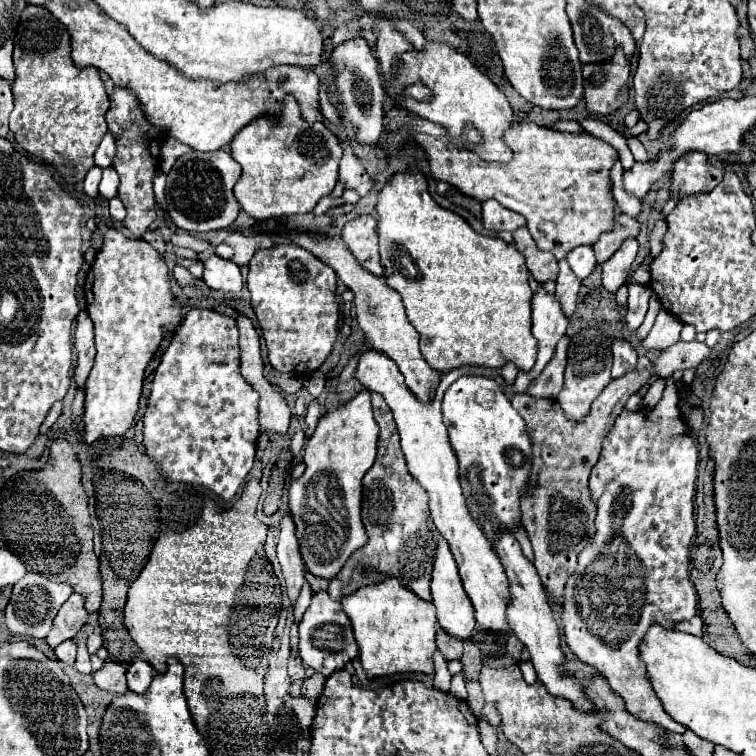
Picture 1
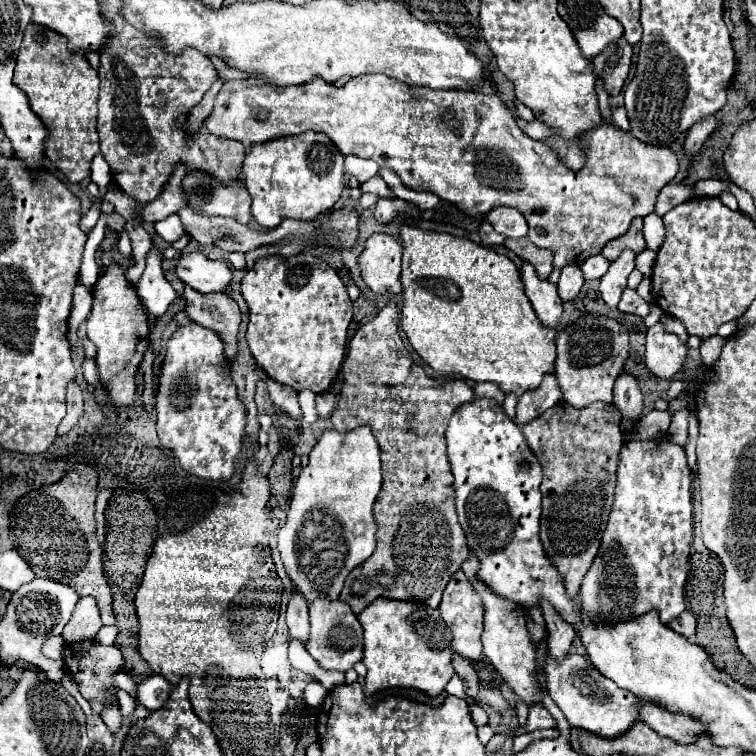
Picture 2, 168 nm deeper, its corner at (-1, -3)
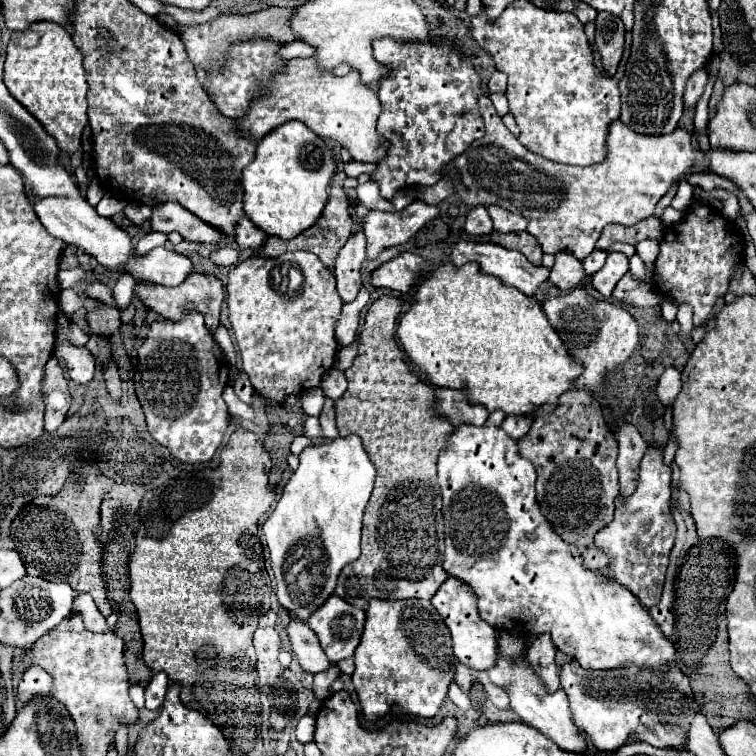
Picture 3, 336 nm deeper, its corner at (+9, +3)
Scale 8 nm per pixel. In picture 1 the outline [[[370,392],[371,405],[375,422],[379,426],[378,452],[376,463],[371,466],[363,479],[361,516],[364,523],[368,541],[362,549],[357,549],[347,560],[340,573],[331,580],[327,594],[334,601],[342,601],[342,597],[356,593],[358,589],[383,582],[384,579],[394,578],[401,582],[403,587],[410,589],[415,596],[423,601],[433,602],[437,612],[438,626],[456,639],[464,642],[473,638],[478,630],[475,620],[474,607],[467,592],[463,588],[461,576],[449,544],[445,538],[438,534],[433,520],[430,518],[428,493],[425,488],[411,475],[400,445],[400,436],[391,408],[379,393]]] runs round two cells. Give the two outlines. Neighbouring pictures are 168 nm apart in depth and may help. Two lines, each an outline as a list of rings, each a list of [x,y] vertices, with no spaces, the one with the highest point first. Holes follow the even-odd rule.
[[[369,392],[374,419],[380,431],[376,463],[363,479],[361,516],[368,541],[352,554],[340,573],[330,581],[327,594],[330,599],[340,602],[342,597],[356,593],[358,589],[394,578],[415,596],[432,602],[431,578],[437,538],[428,529],[428,493],[409,471],[391,408],[382,395]]]
[[[428,518],[428,529],[434,532],[437,538],[434,565],[432,566],[431,594],[432,602],[437,612],[438,626],[449,633],[449,635],[452,635],[452,637],[461,640],[461,642],[470,640],[473,638],[473,634],[476,633],[476,630],[479,629],[475,620],[473,604],[463,588],[457,563],[449,550],[449,544],[445,541],[443,536],[438,534],[431,518]]]

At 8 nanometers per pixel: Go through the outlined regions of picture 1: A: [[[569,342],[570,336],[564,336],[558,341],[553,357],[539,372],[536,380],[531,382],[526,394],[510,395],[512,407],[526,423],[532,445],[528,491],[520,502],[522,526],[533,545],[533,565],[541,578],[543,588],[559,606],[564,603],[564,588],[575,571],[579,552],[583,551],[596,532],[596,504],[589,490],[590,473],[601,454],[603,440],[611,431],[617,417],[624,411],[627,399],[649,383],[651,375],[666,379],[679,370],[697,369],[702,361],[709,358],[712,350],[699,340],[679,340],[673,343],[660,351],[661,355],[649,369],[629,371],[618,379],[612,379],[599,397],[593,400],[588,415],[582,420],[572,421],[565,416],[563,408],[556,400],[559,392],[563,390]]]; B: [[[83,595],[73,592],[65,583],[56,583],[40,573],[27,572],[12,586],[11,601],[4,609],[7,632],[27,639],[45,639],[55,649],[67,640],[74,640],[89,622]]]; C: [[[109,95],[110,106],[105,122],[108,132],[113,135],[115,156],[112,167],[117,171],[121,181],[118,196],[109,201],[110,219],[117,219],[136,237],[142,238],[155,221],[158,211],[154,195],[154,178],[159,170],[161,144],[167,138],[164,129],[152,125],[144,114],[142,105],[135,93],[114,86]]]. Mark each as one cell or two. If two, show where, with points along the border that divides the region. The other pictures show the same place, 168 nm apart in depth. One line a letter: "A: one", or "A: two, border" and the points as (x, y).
A: two, border (525, 394), (540, 397), (555, 399)
B: two, border (73, 592), (56, 612), (45, 638)
C: two, border (118, 196), (125, 210), (122, 223)

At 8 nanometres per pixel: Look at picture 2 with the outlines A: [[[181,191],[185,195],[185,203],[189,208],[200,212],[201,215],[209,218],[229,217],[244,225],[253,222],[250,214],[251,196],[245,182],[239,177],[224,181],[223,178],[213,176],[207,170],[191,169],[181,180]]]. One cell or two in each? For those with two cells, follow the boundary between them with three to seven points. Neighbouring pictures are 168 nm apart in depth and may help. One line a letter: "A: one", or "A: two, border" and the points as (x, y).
A: one

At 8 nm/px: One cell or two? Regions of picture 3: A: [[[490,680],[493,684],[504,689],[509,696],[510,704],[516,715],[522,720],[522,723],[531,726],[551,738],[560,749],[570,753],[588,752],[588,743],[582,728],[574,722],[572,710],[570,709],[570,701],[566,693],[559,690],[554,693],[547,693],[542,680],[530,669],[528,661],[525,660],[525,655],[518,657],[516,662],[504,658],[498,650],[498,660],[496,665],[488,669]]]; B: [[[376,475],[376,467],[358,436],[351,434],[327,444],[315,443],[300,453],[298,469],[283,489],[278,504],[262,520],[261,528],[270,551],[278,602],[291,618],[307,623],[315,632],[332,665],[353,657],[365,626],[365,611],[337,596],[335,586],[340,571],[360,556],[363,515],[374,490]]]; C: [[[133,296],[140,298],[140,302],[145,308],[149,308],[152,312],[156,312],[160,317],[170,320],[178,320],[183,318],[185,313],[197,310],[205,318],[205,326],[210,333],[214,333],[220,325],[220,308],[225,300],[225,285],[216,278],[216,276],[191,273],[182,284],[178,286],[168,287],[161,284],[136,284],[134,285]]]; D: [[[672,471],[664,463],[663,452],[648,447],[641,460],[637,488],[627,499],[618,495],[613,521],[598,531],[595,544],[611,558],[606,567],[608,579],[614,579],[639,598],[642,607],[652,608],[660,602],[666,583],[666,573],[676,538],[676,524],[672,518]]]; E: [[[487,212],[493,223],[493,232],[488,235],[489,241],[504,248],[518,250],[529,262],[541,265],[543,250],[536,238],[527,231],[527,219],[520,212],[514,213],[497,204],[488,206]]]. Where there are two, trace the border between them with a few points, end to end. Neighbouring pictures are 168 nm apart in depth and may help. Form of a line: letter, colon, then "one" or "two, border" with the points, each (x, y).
A: one
B: two, border (334, 594), (309, 617), (307, 622)
C: one
D: one
E: two, border (493, 230), (496, 229), (502, 232), (526, 231)

